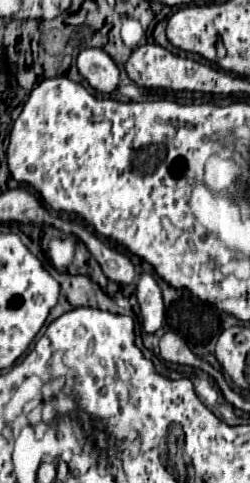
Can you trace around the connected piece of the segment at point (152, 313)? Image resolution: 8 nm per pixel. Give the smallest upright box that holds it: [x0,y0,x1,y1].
[137,273,165,333]

